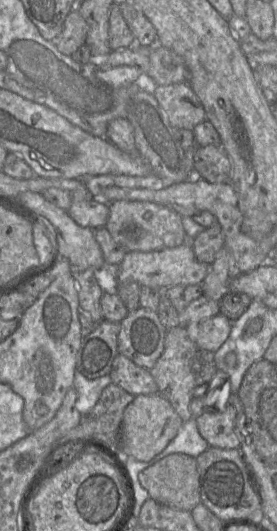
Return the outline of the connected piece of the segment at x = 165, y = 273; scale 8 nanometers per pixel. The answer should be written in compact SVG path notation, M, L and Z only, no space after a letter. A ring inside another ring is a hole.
M187 241L180 246L165 248L162 250L150 252L128 251L121 263L116 268L108 269L113 269L113 275L115 275L117 282L136 282L140 286L148 286L151 288L157 288L159 290L165 290L166 288L175 285L201 285L209 271L209 268L210 265L202 263L196 259L191 244L189 241Z

